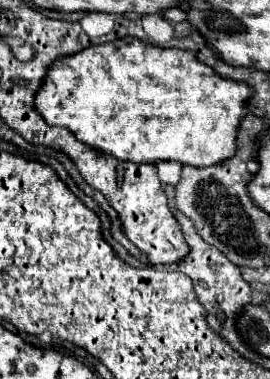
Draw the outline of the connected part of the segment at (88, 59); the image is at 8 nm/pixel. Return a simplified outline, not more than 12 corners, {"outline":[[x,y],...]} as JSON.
{"outline":[[137,38],[55,60],[35,110],[119,160],[235,154],[251,88]]}

